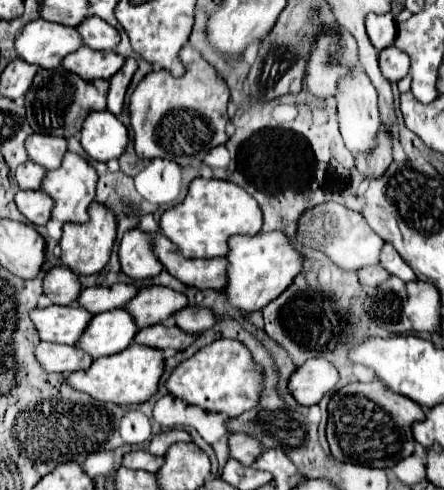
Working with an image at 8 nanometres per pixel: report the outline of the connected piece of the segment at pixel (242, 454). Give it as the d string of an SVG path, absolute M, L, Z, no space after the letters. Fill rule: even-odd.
M245 433L231 435L229 449L231 449L231 457L241 461L243 465L253 465L257 455L261 455L261 451L263 451L261 443L257 443L257 439L253 439L251 435L245 435Z

